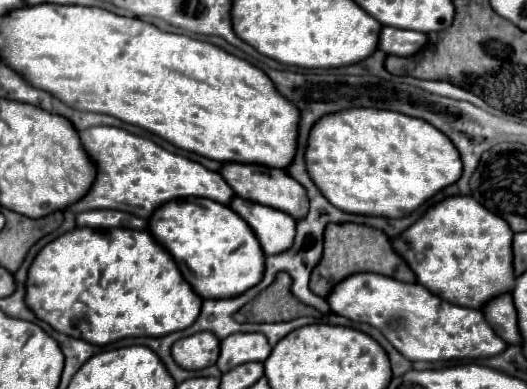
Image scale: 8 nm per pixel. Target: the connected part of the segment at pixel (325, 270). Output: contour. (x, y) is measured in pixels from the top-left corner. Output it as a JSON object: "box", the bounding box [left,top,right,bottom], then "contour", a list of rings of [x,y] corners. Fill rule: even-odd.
{"box":[309,222,415,298],"contour":[[[353,222],[327,224],[325,232],[323,232],[323,256],[317,262],[317,266],[313,268],[311,280],[309,280],[311,292],[325,298],[337,282],[341,282],[343,278],[347,278],[349,274],[355,274],[355,272],[375,272],[375,274],[391,276],[401,282],[415,282],[415,274],[391,250],[389,238],[385,236],[383,230],[371,228],[367,224],[353,224]],[[329,264],[331,264],[331,272],[329,272]]]}

